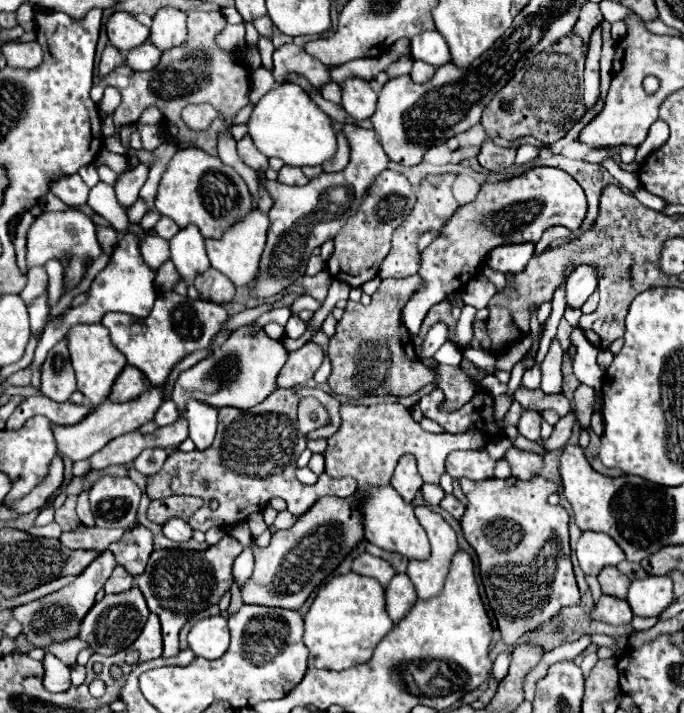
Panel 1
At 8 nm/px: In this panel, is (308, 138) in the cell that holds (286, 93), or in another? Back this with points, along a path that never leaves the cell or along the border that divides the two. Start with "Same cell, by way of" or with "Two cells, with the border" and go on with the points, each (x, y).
Same cell, by way of (288, 132)

